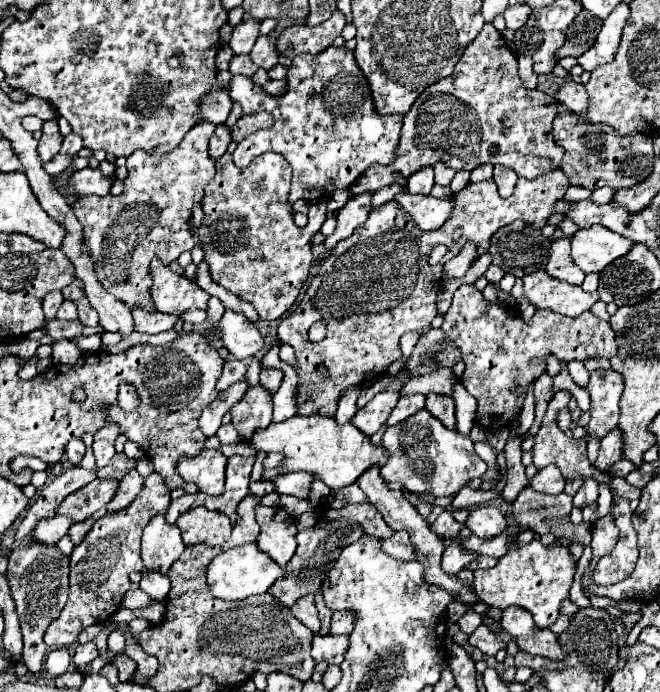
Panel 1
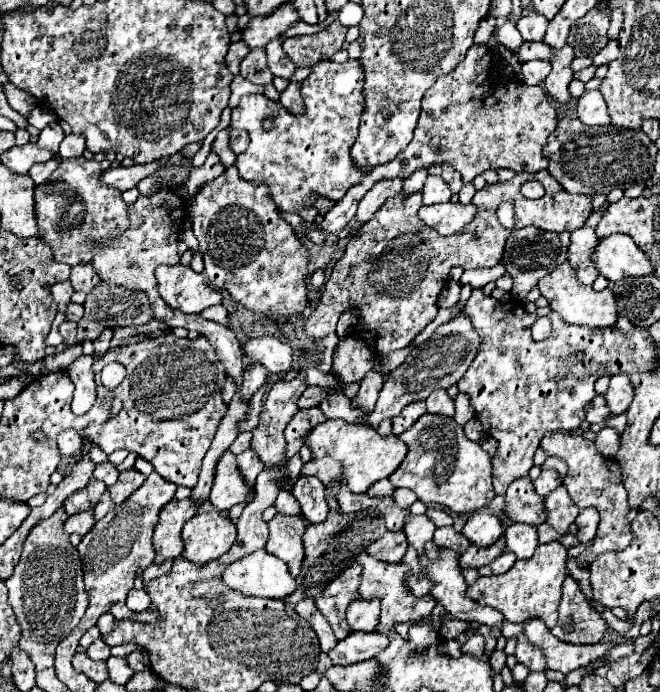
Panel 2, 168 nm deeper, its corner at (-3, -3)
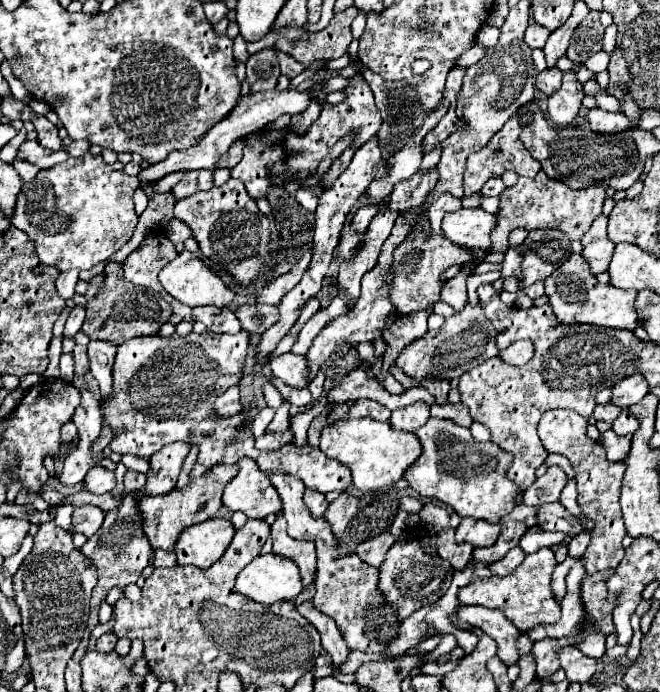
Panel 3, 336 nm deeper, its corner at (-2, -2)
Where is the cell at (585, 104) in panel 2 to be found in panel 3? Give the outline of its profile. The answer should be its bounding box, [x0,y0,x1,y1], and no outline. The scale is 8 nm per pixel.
[587,108,633,134]

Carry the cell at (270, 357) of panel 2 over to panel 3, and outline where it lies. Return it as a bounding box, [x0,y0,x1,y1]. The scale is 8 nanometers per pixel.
[269,352,311,388]

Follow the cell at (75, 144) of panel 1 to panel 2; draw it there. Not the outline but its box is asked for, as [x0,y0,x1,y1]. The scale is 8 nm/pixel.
[60,135,86,159]

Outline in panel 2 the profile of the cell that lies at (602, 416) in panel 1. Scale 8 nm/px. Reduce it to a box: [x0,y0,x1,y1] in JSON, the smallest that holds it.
[606,373,632,419]

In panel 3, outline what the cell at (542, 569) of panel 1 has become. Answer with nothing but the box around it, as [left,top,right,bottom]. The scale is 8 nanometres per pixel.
[459,548,561,632]

